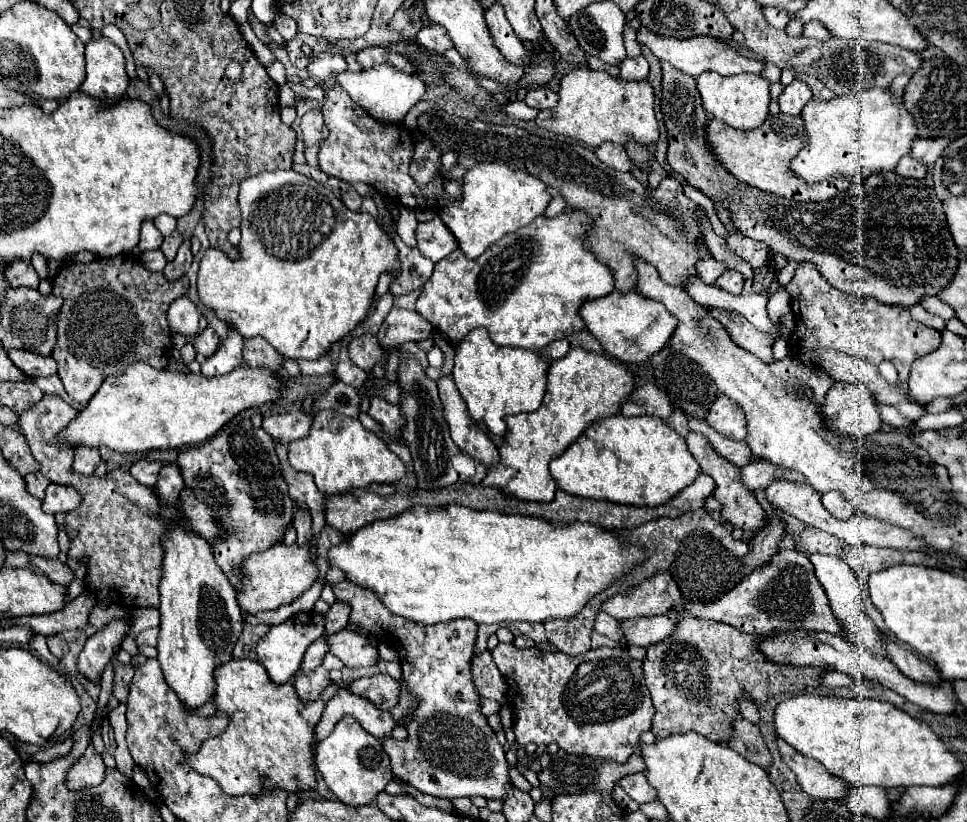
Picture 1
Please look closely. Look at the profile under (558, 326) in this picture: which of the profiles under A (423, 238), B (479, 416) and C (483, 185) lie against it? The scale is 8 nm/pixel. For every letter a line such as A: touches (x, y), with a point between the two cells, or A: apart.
A: touches (445, 255)
B: touches (494, 341)
C: touches (496, 240)

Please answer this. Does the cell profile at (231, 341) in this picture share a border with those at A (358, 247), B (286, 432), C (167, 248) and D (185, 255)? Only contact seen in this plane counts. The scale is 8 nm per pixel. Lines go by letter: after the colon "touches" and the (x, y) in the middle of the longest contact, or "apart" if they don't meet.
A: touches (237, 330)
B: apart
C: apart
D: apart

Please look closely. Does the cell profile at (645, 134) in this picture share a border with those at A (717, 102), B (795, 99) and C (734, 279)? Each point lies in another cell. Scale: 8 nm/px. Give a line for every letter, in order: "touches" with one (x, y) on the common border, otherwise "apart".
A: apart
B: apart
C: apart

